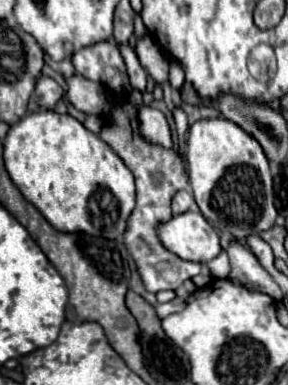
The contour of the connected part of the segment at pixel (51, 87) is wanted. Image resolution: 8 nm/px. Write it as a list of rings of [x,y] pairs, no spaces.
[[[39,76],[35,86],[35,100],[41,110],[53,110],[55,104],[65,96],[65,90],[49,76]]]

